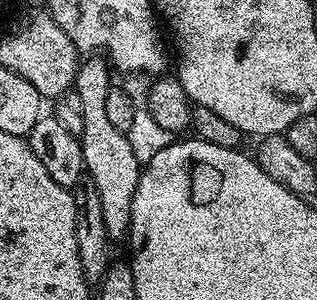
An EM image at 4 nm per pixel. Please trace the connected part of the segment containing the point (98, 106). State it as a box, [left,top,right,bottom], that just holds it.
[73,58,141,239]

